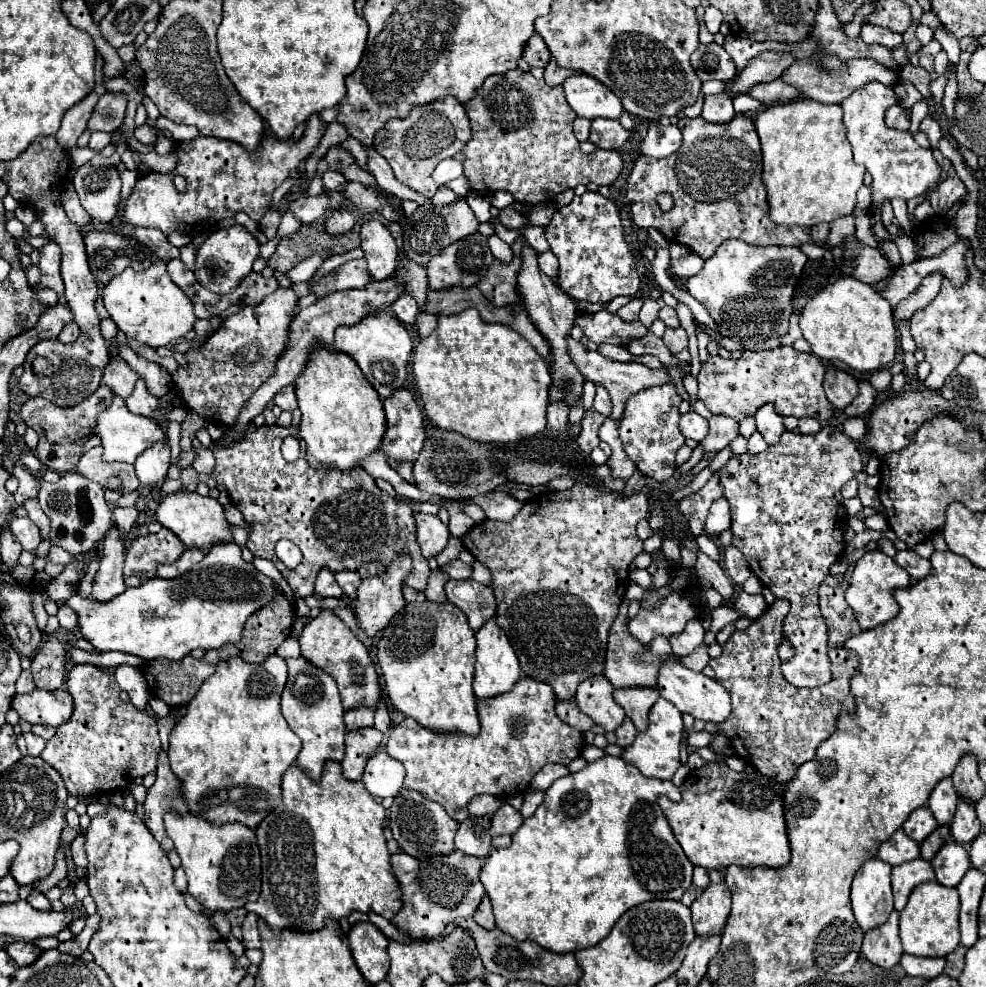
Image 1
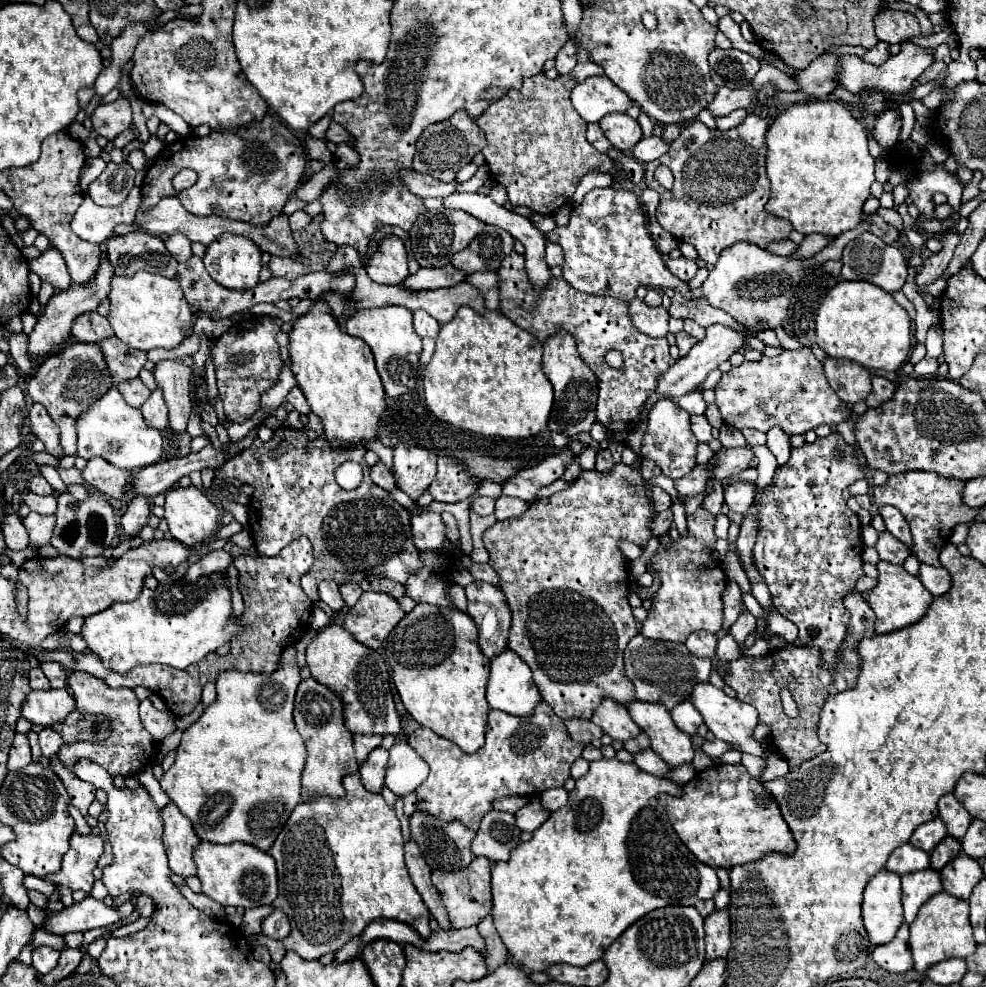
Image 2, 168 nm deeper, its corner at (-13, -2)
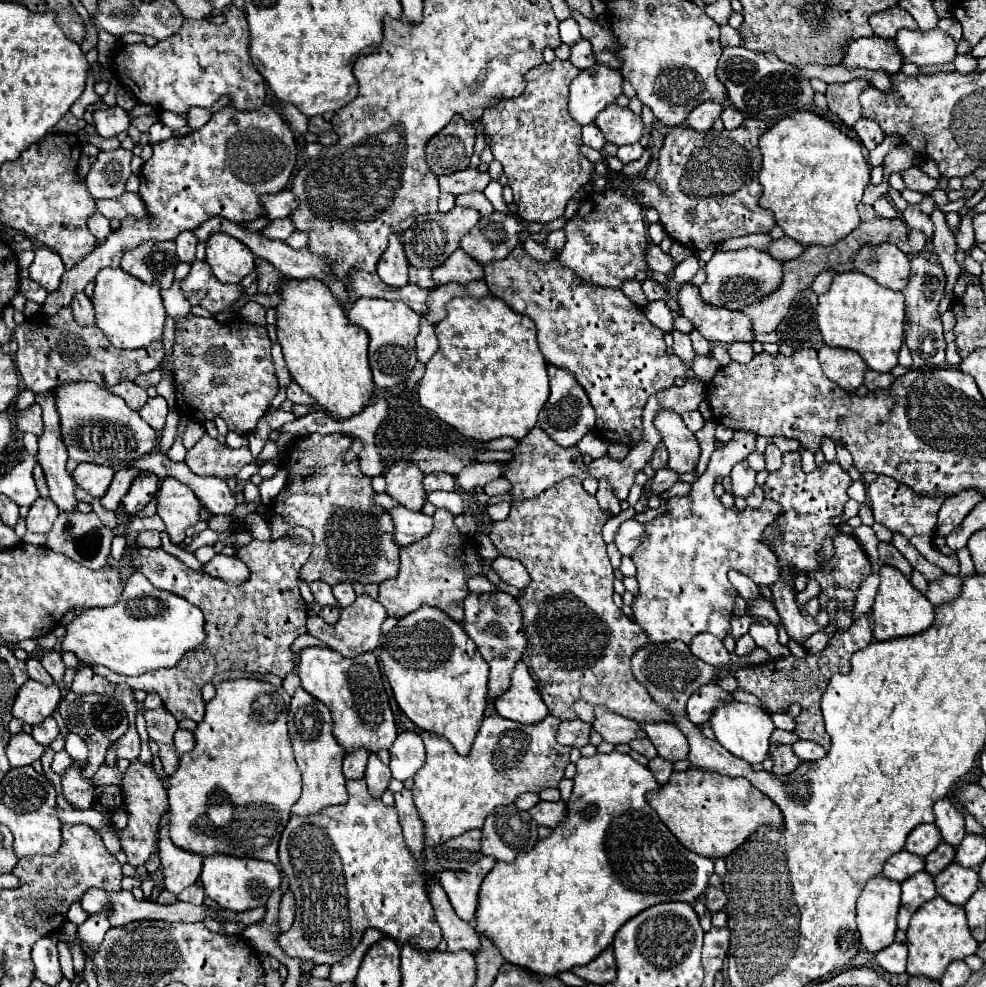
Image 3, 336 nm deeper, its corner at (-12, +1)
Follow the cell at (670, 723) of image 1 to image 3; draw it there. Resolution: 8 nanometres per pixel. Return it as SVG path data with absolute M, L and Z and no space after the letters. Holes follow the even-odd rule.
M705 684L701 690L695 690L687 702L687 716L695 726L701 726L713 716L713 712L727 702L735 702L731 692L725 692L717 684Z

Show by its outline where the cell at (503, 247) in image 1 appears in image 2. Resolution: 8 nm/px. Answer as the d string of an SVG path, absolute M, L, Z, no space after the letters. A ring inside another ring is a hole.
M512 251L510 255L506 255L506 259L502 259L502 267L498 271L500 275L500 311L512 319L518 327L526 329L528 333L532 333L540 343L550 337L558 327L564 327L566 331L570 331L576 337L576 345L580 351L580 357L584 359L584 363L596 373L598 377L598 405L596 405L596 419L608 429L628 429L634 419L638 419L640 407L646 403L646 399L650 397L650 393L656 389L656 379L660 373L664 373L670 367L670 353L668 353L668 341L662 339L652 339L644 333L640 333L630 317L628 317L628 303L620 301L620 299L606 299L606 297L596 297L596 295L582 295L580 291L574 291L574 287L570 287L564 279L553 277L544 291L542 297L538 297L532 291L532 285L528 281L528 275L524 271L524 255ZM610 349L618 349L624 355L624 365L622 369L610 369L604 361L604 353Z

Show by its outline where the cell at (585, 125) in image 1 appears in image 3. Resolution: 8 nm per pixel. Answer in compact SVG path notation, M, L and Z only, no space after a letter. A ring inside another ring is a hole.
M595 124L583 126L583 144L585 144L585 146L591 146L591 148L595 148L595 150L603 150L605 138L603 138L601 130L599 130Z

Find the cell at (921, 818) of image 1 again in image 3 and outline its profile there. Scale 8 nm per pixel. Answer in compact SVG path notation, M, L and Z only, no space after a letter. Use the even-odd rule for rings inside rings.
M921 824L909 834L905 850L909 850L915 856L925 858L929 852L933 852L937 848L939 842L941 842L939 828L935 824Z

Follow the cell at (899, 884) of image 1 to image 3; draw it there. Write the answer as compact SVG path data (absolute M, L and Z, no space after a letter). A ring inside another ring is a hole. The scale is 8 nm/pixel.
M917 872L917 876L911 876L901 884L903 896L901 896L901 908L897 916L899 930L907 930L909 920L917 908L921 908L925 902L933 900L937 896L933 876L929 872Z

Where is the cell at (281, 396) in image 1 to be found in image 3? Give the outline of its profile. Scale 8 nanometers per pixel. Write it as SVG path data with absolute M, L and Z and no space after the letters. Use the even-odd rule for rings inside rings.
M291 382L291 384L287 386L287 398L289 398L293 404L311 404L311 402L313 402L313 398L311 398L307 392L303 392L303 390L299 388L299 384L295 384L295 382Z

